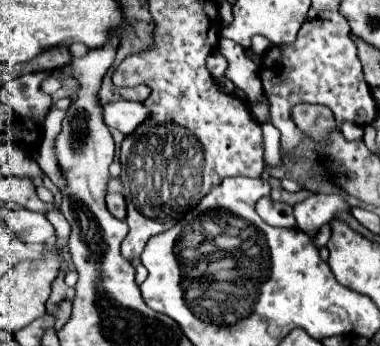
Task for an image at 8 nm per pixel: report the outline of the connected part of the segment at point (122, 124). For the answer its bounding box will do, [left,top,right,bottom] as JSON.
[104,102,150,136]

